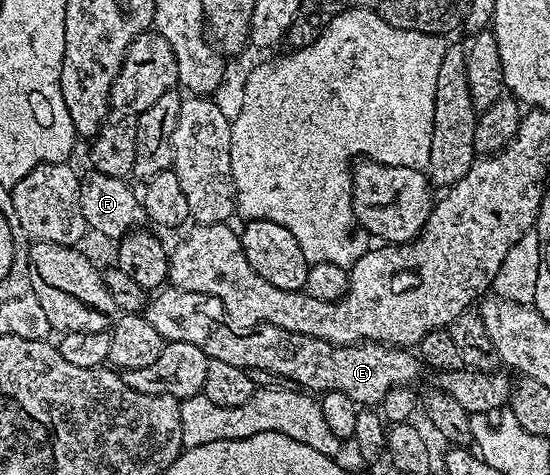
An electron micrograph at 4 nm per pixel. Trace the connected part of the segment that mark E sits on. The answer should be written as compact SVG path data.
M163 287L149 298L144 315L148 323L160 331L163 342L196 343L211 361L220 359L247 371L263 369L266 373L287 377L290 380L287 382L306 391L342 391L358 407L377 406L388 391L398 385L409 386L424 370L423 362L415 354L414 358L406 347L385 343L334 345L331 341L265 323L239 327L220 299L200 291Z

